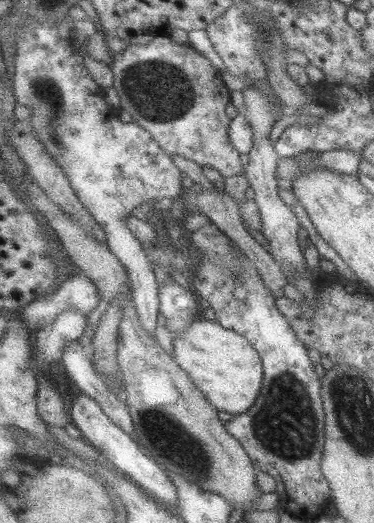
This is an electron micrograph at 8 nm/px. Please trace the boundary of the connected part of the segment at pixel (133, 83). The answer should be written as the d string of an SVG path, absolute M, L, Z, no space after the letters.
M169 35L154 36L150 38L150 43L144 45L128 44L122 51L113 53L113 60L109 66L113 73L113 87L119 96L120 109L127 111L133 121L143 127L150 135L151 138L169 155L181 155L182 157L201 165L209 165L216 169L222 177L234 177L234 175L245 176L245 167L240 164L239 153L234 149L228 135L228 128L230 127L230 120L224 114L224 106L229 102L230 90L224 86L220 80L219 72L210 64L208 58L198 53L189 43L177 44L172 42Z

